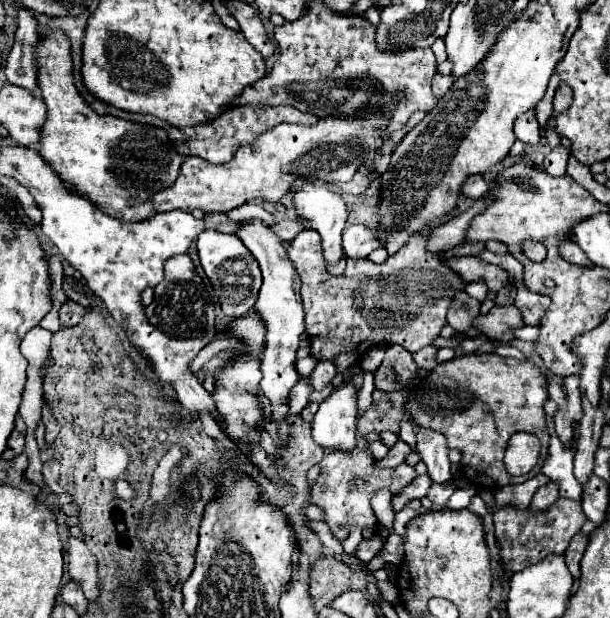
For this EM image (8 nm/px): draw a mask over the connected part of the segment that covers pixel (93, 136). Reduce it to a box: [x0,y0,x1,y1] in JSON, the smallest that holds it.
[37,30,183,222]

